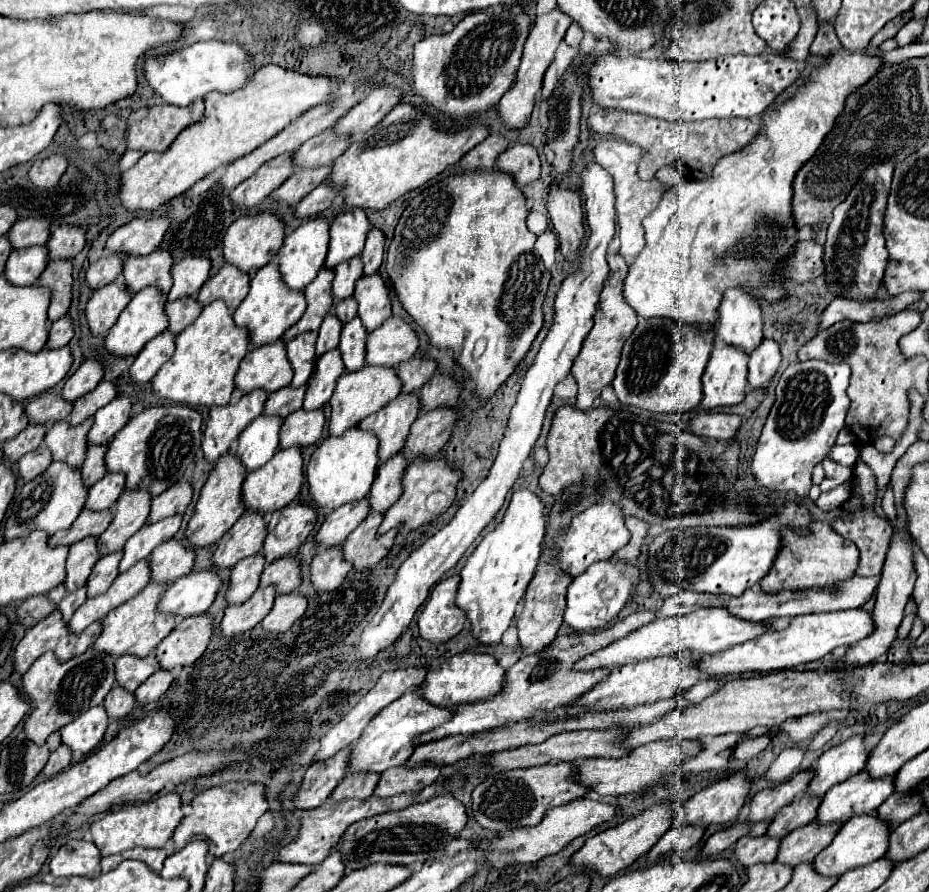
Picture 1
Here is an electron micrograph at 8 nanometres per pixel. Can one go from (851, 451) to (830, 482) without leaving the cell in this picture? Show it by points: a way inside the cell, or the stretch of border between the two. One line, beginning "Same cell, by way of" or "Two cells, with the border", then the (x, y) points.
Two cells, with the border (828, 456), (832, 457), (833, 461), (836, 461), (841, 465), (854, 466)

